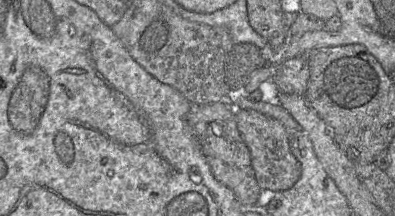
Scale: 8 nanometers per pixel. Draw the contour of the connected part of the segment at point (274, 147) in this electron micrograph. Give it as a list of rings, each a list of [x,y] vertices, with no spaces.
[[[235,110],[237,129],[249,149],[251,165],[261,190],[273,192],[292,188],[301,176],[301,165],[292,154],[289,145],[289,132],[281,122],[255,110]]]

